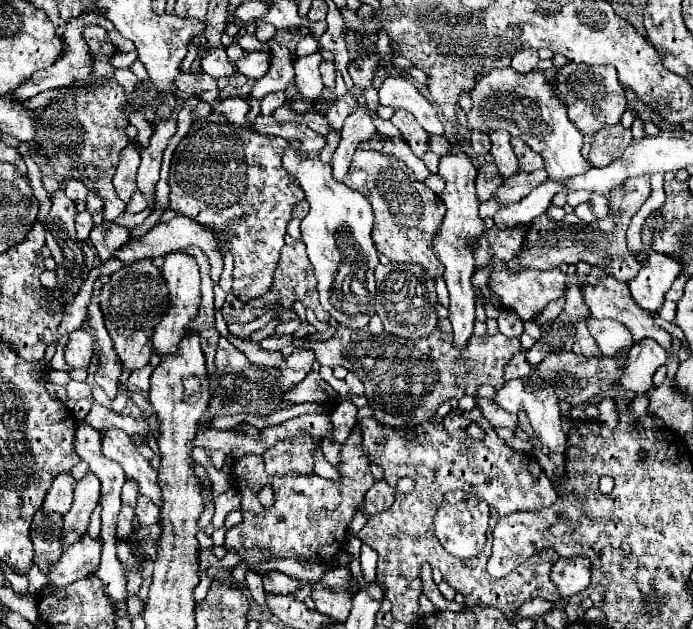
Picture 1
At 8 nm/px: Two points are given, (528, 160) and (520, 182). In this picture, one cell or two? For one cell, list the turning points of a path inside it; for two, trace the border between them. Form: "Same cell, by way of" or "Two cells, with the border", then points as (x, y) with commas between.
Two cells, with the border (520, 170), (531, 172), (534, 170), (544, 168)

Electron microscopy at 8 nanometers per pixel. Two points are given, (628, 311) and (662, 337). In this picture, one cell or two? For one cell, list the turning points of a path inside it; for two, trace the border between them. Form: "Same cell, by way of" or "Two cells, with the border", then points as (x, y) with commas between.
Same cell, by way of (645, 323)

